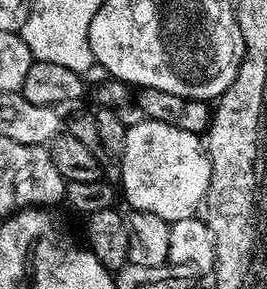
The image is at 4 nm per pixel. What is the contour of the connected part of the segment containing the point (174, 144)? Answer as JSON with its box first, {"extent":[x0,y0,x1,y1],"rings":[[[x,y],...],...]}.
{"extent":[120,120,210,222],"rings":[[[145,120],[140,122],[140,126],[132,126],[126,130],[126,141],[124,142],[124,154],[120,158],[120,164],[122,164],[122,188],[120,184],[120,192],[126,195],[126,200],[130,203],[129,207],[135,212],[147,212],[148,214],[156,214],[156,218],[164,218],[167,222],[173,222],[179,220],[180,218],[188,218],[189,216],[195,215],[203,207],[204,201],[206,199],[206,191],[210,189],[210,154],[206,151],[203,141],[200,139],[199,133],[189,132],[188,130],[176,130],[176,126],[168,126],[168,122],[156,122],[155,120]]]}

